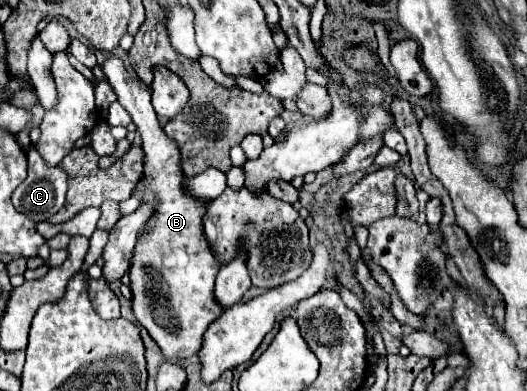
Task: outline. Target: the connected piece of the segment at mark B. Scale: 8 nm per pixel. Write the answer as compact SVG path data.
M109 57L103 63L103 73L113 87L117 101L127 109L143 139L145 171L133 193L141 197L141 203L157 201L155 215L145 225L147 235L139 235L131 259L129 275L133 289L133 313L167 359L187 359L201 349L203 333L211 321L221 315L219 305L213 301L219 263L215 263L201 227L207 203L191 199L183 191L179 147L175 141L167 139L159 125L151 105L151 89L141 83L141 79L129 71L119 57Z

